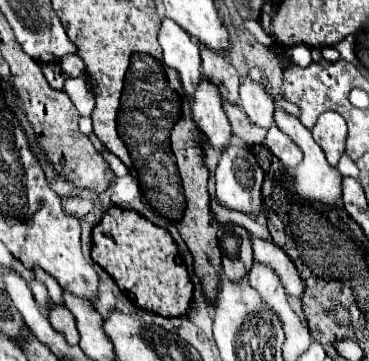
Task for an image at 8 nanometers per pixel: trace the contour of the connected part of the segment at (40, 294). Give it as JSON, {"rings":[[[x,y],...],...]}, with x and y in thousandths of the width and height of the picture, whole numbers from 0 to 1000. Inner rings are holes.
{"rings":[[[89,776],[89,781],[79,781],[79,787],[84,787],[84,809],[89,809],[89,820],[95,820],[95,837],[100,837],[106,853],[117,859],[117,870],[127,870],[127,859],[133,859],[133,814],[127,814],[122,787],[111,787],[106,776]]]}

